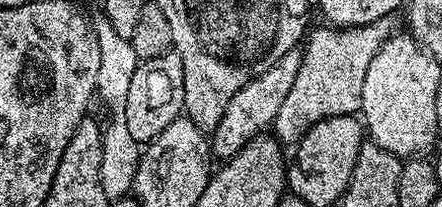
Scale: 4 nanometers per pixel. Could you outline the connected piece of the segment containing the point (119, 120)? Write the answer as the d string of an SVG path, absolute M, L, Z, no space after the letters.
M103 16L97 17L97 22L94 22L94 29L98 36L98 48L100 49L100 67L98 68L96 88L99 97L104 97L105 104L112 109L113 114L108 126L106 122L102 130L104 136L104 143L102 144L102 180L106 184L112 184L112 182L132 184L136 180L142 146L141 143L134 140L134 136L130 136L130 131L126 128L124 109L126 108L126 92L130 92L130 80L134 80L138 59L131 41L118 36L118 32L114 32L114 28L110 28L110 24Z

